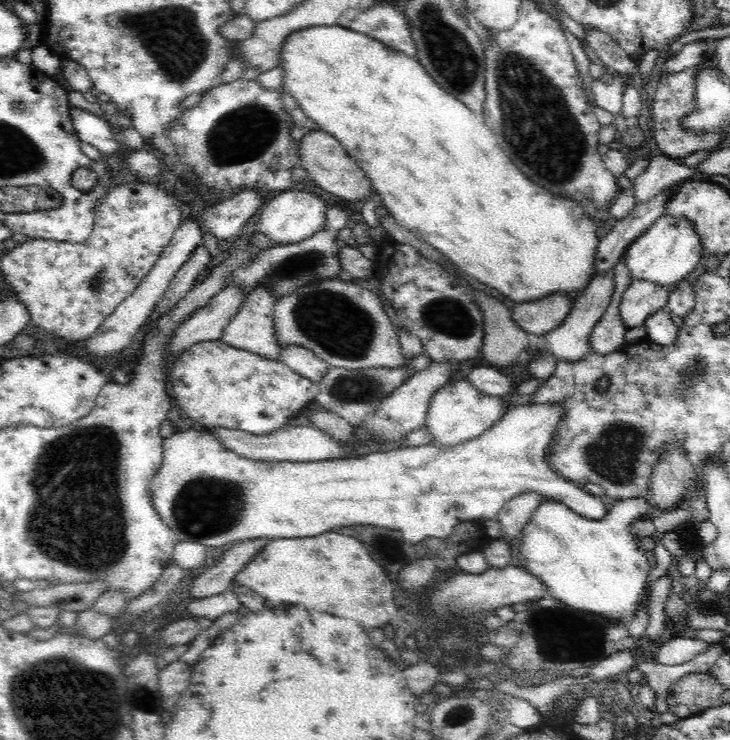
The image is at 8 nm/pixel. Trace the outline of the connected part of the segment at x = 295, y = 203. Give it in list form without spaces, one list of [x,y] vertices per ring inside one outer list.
[[[288,189],[272,198],[261,207],[260,220],[258,220],[258,233],[280,242],[282,245],[297,243],[312,234],[326,229],[326,208],[328,204],[318,195],[310,192],[300,192]]]

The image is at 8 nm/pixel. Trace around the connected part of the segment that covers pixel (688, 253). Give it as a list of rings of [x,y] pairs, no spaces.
[[[658,218],[646,232],[627,246],[621,263],[630,271],[632,280],[654,282],[660,286],[676,285],[690,274],[702,258],[700,236],[684,218]]]

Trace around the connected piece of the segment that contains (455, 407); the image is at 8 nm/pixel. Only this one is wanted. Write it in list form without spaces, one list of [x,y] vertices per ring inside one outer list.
[[[468,380],[448,382],[432,395],[428,406],[424,425],[428,434],[432,436],[430,444],[454,446],[478,438],[503,417],[505,402],[506,398],[486,394]]]

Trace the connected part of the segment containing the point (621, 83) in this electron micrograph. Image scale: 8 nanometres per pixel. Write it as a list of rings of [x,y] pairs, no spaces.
[[[608,70],[600,79],[592,82],[595,106],[612,113],[612,115],[621,113],[624,90],[627,87],[626,78]]]

